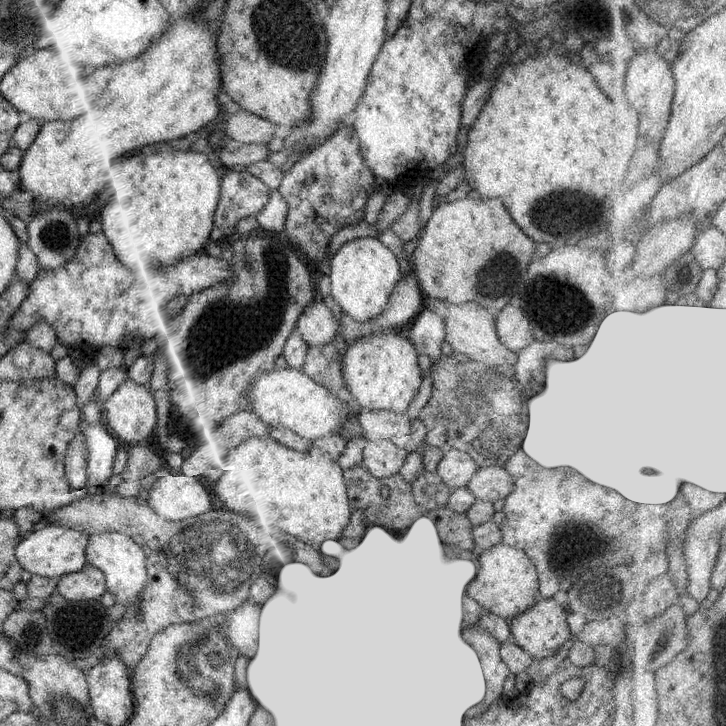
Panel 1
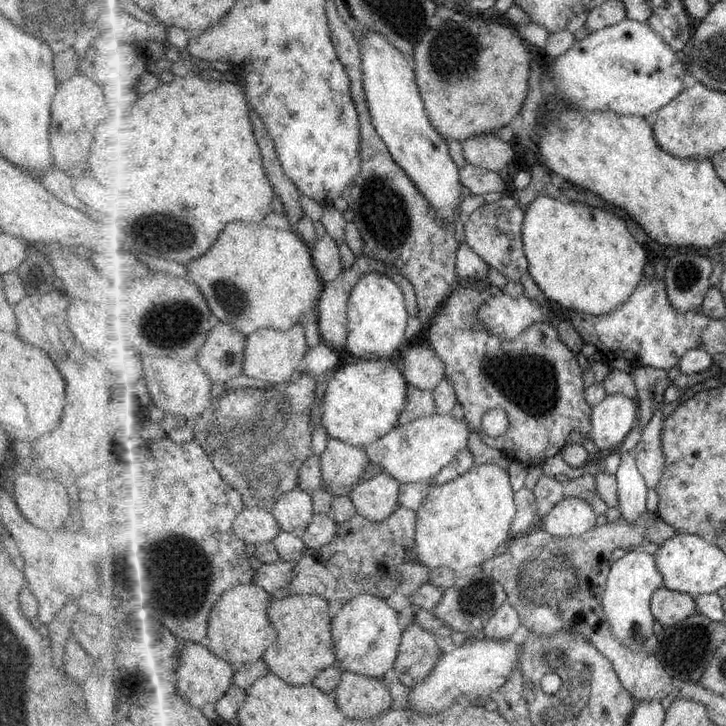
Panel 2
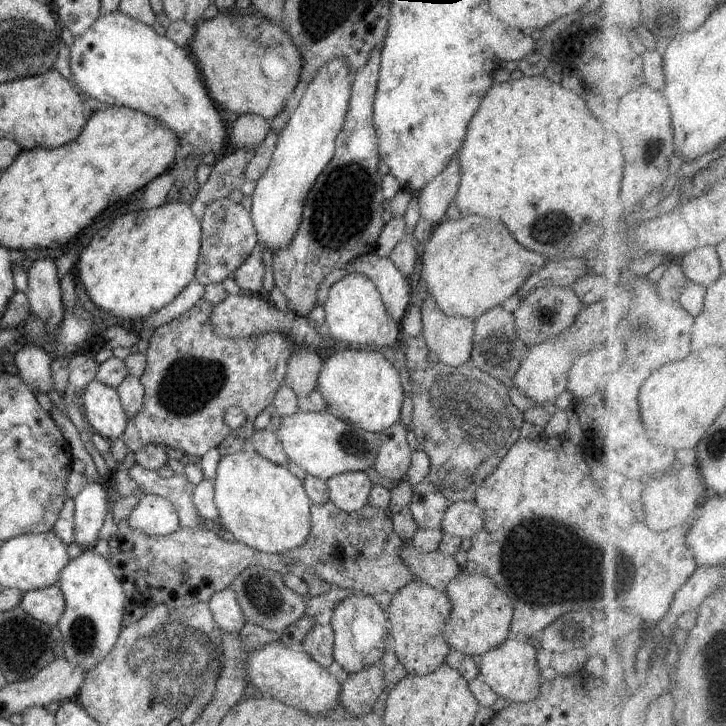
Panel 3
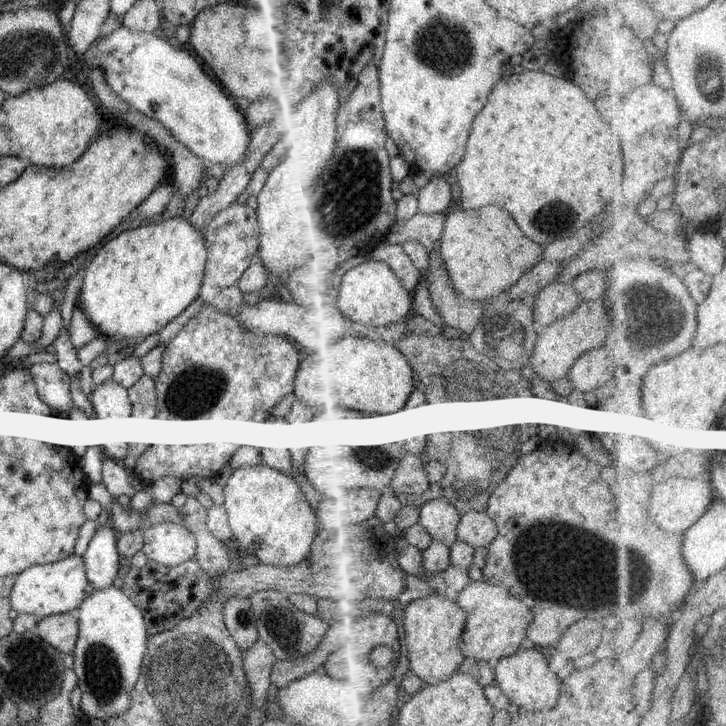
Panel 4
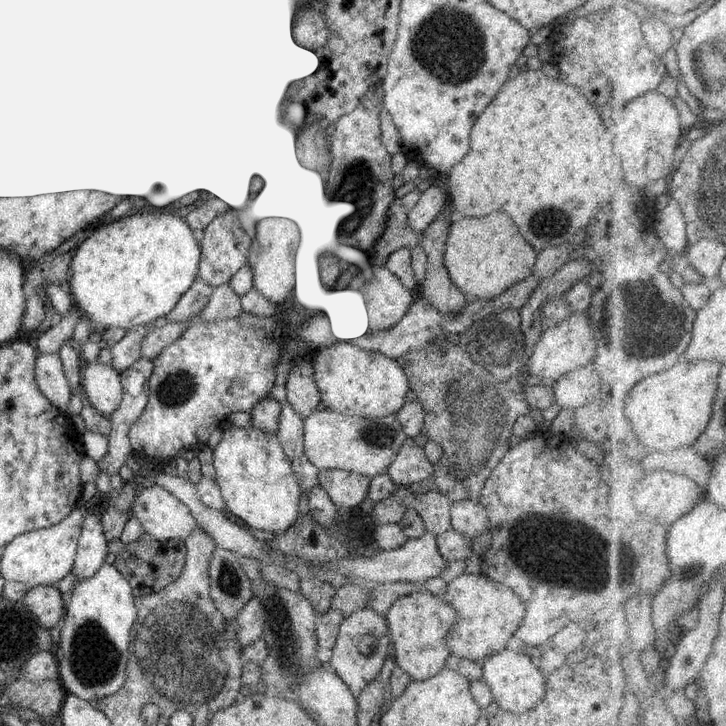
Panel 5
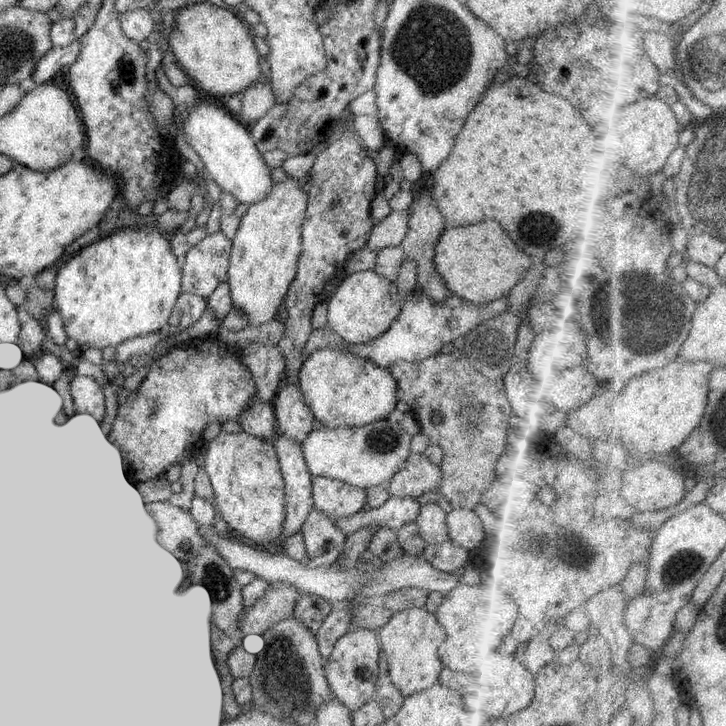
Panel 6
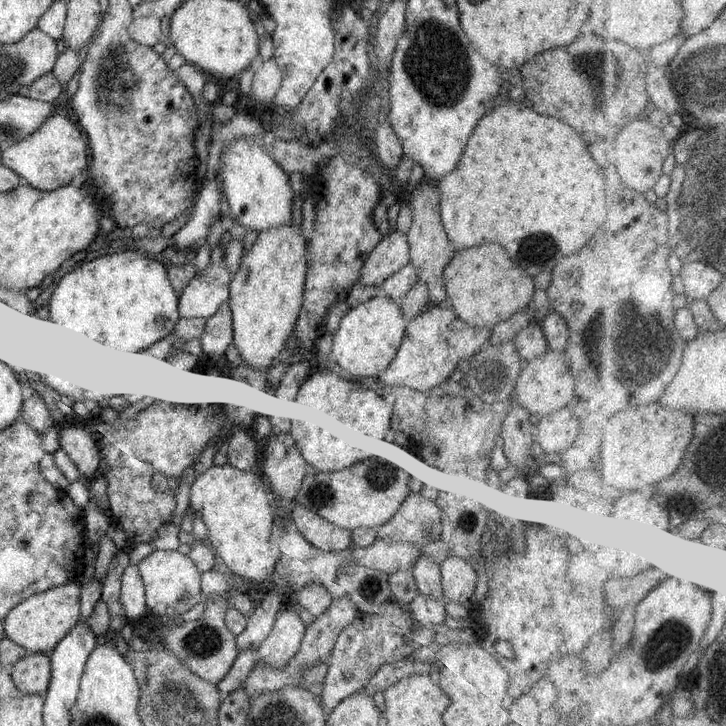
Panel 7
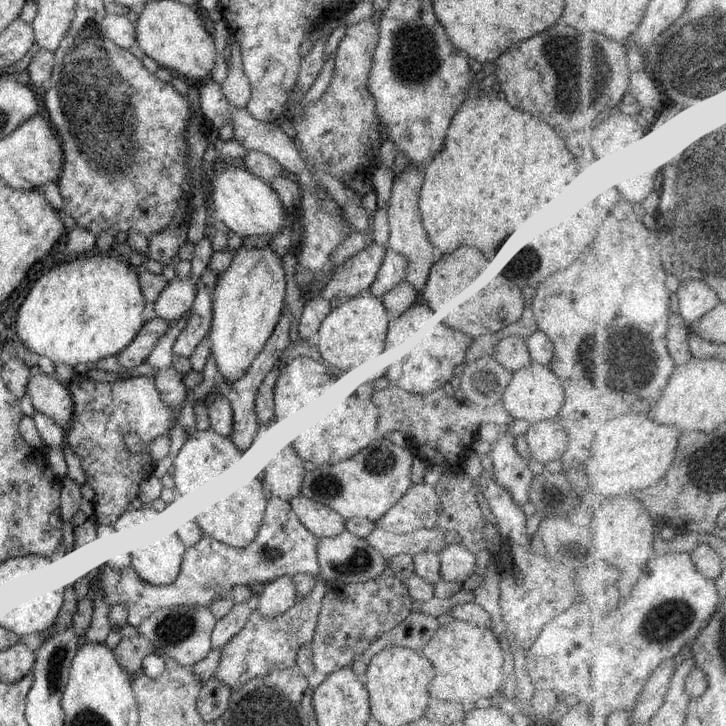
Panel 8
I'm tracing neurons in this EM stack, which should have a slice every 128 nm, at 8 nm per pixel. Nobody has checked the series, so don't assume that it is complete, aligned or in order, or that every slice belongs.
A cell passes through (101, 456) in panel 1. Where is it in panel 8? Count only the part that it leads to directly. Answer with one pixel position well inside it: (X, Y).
(45, 717)

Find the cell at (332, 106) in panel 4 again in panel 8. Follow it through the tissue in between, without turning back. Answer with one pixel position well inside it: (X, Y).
(248, 297)

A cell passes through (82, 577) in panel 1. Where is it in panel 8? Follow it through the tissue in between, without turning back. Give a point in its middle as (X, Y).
(13, 663)

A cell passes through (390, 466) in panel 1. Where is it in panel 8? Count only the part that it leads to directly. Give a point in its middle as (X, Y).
(323, 522)

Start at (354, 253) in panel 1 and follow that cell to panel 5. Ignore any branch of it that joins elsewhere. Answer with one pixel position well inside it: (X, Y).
(377, 300)

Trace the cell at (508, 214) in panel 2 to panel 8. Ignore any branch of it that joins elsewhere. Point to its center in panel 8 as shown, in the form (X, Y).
(177, 298)

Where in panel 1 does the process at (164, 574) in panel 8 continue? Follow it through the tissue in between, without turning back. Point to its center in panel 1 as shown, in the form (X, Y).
(178, 495)

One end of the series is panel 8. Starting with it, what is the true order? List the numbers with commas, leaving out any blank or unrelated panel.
8, 7, 6, 5, 4, 3, 2, 1

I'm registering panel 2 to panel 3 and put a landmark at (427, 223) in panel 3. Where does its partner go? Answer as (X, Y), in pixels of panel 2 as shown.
(302, 230)

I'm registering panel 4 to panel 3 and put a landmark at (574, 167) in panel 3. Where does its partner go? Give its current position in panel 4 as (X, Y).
(580, 160)

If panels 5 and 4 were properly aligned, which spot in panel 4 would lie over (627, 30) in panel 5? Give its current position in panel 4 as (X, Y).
(621, 26)

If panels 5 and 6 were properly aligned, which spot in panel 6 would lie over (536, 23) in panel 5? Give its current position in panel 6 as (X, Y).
(524, 33)

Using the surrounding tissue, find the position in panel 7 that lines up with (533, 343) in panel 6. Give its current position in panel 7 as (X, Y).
(529, 369)

